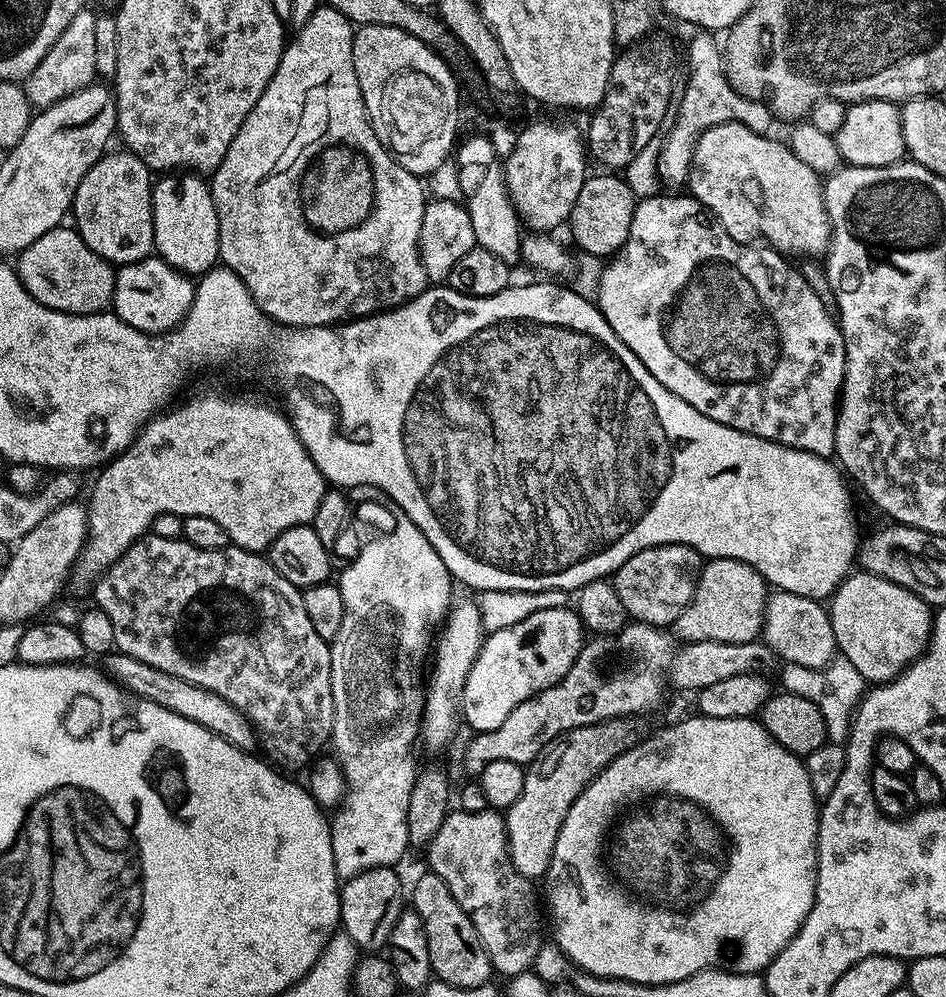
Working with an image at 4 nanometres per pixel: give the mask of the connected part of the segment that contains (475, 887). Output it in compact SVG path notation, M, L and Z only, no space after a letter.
M459 810L449 811L448 816L442 822L442 826L438 826L438 834L434 836L431 843L428 844L426 855L428 855L427 867L438 878L442 878L442 882L446 882L446 886L450 890L450 894L454 894L454 902L458 902L458 906L462 906L462 910L466 910L466 914L470 918L470 922L474 922L474 930L478 930L478 938L482 942L482 946L486 950L486 954L492 963L493 973L504 975L504 978L511 978L522 974L531 969L534 958L538 954L542 943L540 937L540 912L542 916L542 908L538 903L538 892L534 889L533 881L527 880L525 876L518 874L512 865L512 859L508 854L508 832L504 828L505 817L499 811L489 810L486 812L461 812Z

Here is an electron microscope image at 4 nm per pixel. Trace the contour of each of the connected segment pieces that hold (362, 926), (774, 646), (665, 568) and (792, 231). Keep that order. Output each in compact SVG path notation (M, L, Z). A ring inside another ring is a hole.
M395 867L375 868L363 876L343 881L340 890L342 931L356 943L357 949L365 953L376 954L389 947L394 926L406 910L406 888L400 885L400 876L396 871Z
M779 590L769 595L762 640L784 664L807 668L825 668L838 652L827 607L821 601Z
M663 544L642 550L631 556L625 564L611 577L611 583L616 588L618 596L622 600L622 606L627 615L633 621L642 624L655 624L657 626L675 625L678 614L686 610L686 606L692 601L692 595L696 589L696 583L700 581L702 557L685 544Z
M719 124L706 130L706 134L698 138L687 187L691 195L696 197L696 201L715 216L726 234L730 234L730 238L748 242L753 239L755 232L761 232L771 247L789 257L816 258L827 249L830 229L821 177L814 170L810 170L810 166L806 166L802 158L795 156L787 143L780 141L779 144L772 136L754 134L745 124Z

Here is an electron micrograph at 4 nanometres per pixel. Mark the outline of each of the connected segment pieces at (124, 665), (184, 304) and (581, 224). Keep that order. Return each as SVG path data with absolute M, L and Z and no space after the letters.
M113 651L103 657L102 664L104 664L103 671L109 680L119 684L126 691L133 692L135 696L154 702L158 706L166 706L166 710L174 714L182 714L182 718L190 718L190 722L198 722L198 726L218 734L236 748L252 750L257 747L258 738L248 720L213 692L202 690L180 678L174 678L174 674L166 674L166 670L146 666L146 662L138 662L138 658L130 658L124 652Z
M153 254L144 260L116 268L111 307L116 316L122 318L122 322L134 326L134 330L159 336L180 327L185 314L190 310L195 293L196 284L185 273L171 268L159 255Z
M604 174L608 176L589 175L578 193L578 202L574 202L574 210L570 217L572 236L581 249L581 253L601 258L611 258L623 248L630 234L630 222L634 218L634 210L638 196L623 180L620 174Z

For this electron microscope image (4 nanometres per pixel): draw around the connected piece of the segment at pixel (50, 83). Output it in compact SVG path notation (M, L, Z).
M84 7L81 12L74 14L70 26L66 26L66 30L60 35L58 42L54 42L54 46L50 46L50 50L46 50L42 62L38 62L38 66L34 66L34 70L22 84L29 104L37 109L48 108L54 102L87 88L97 79L96 63L94 62L96 17L97 13L91 12L91 7Z

